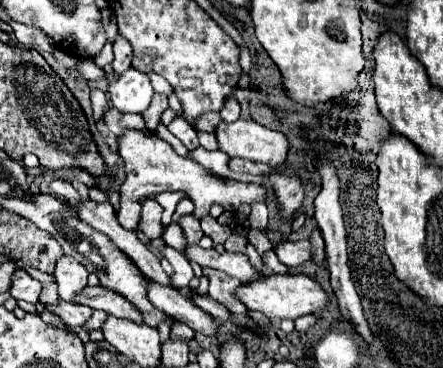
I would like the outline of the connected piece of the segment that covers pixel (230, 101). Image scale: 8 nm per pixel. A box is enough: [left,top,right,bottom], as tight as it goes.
[221,88,241,122]

